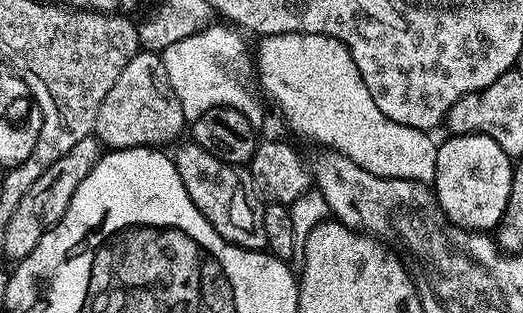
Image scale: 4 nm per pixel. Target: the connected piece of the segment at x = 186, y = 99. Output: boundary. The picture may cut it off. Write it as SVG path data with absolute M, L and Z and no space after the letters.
M186 37L183 41L169 46L161 52L161 66L169 78L169 86L173 86L173 94L177 94L177 102L181 102L184 121L190 122L201 118L205 110L214 108L232 108L249 118L253 125L262 125L263 112L259 104L234 80L232 73L211 72L211 56L195 44L195 40Z

